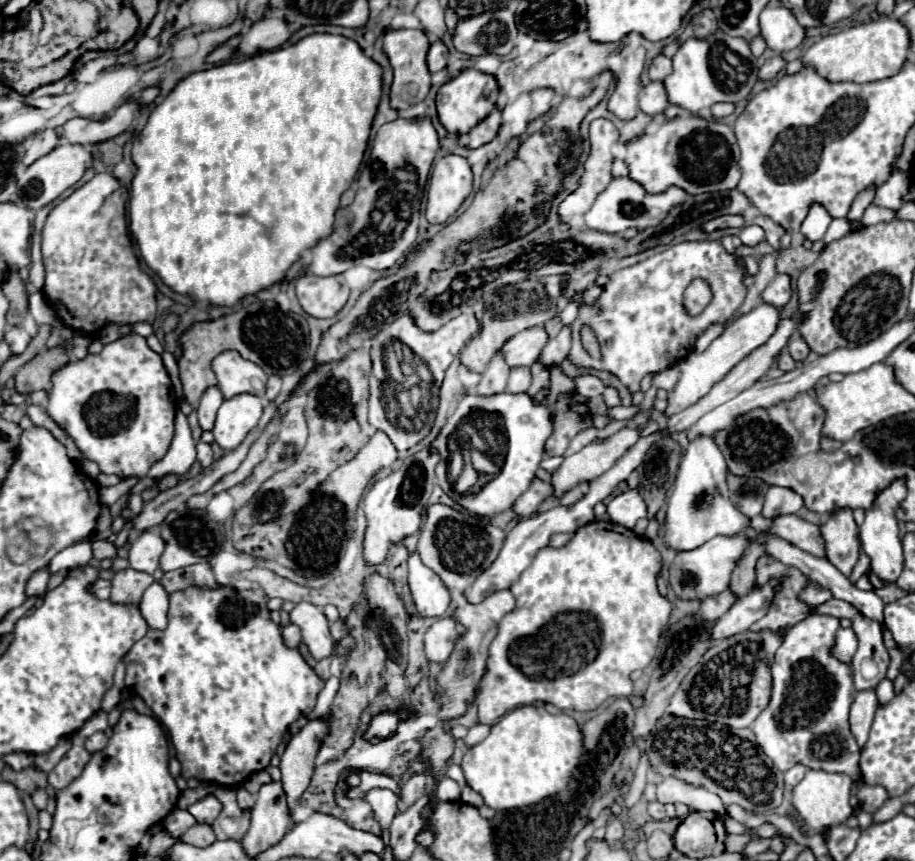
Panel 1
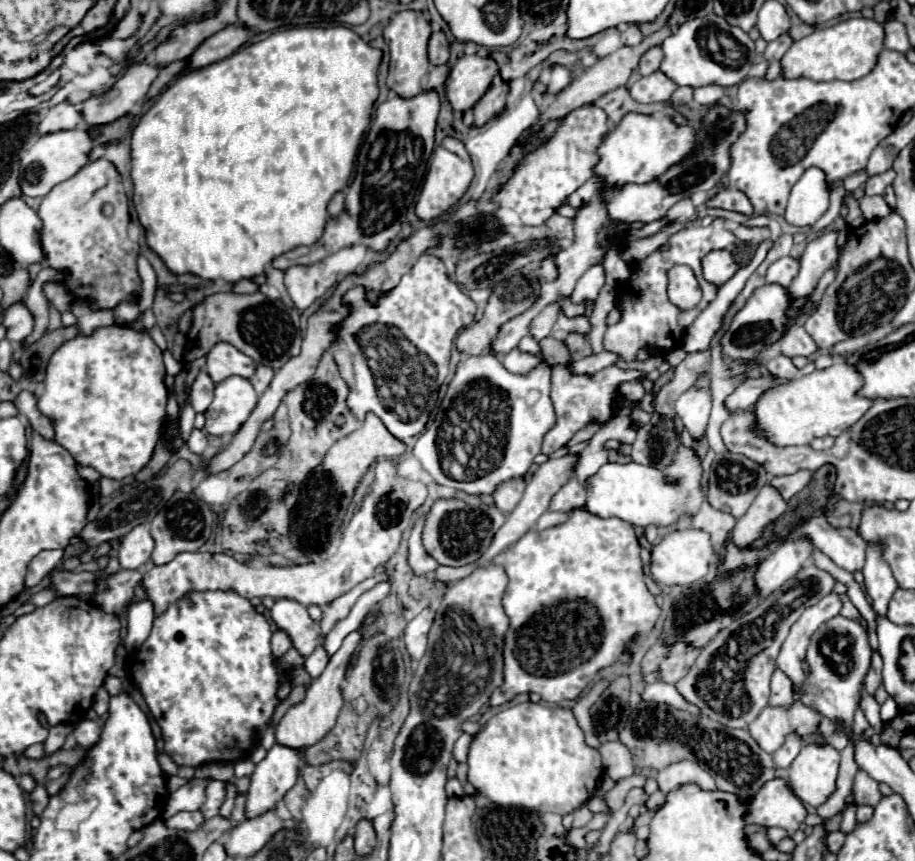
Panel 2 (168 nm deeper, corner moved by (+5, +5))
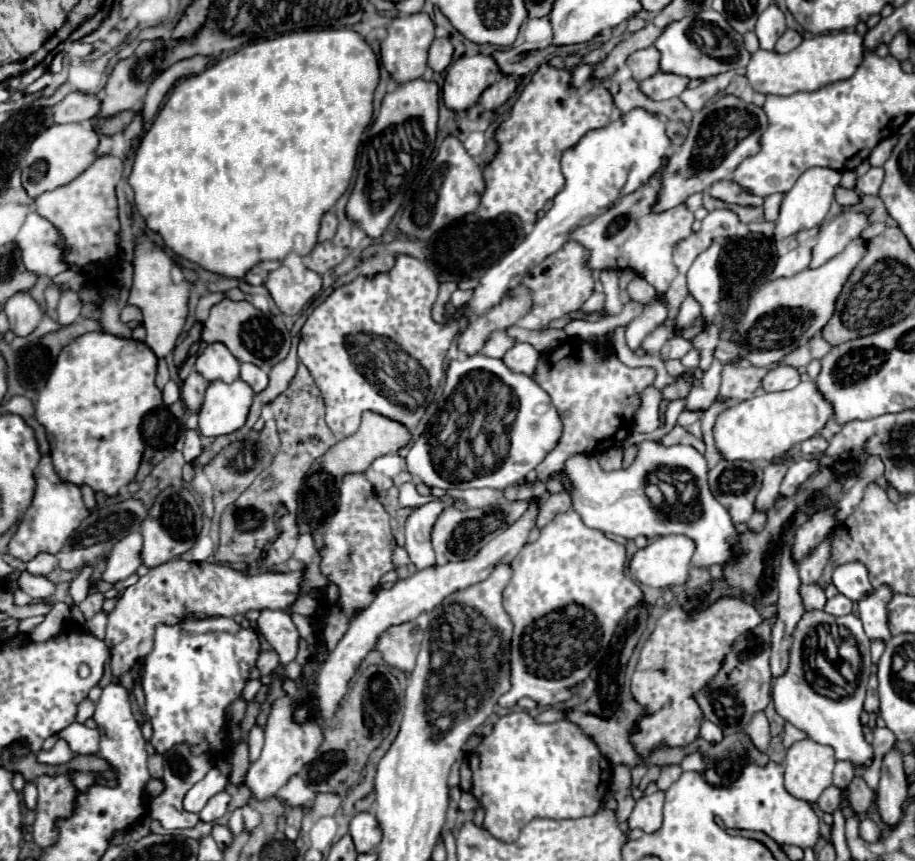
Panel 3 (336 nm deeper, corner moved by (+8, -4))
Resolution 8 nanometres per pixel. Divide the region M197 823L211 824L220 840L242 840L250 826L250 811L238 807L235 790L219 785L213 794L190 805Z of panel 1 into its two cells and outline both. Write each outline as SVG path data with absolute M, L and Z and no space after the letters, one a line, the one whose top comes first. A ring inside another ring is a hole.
M219 785L213 796L222 803L223 809L211 824L215 836L220 840L242 840L250 826L250 811L238 807L235 790Z
M210 794L204 799L198 800L195 804L190 805L188 811L190 811L194 819L197 820L197 823L212 824L217 820L222 809L222 803L218 801L216 796Z

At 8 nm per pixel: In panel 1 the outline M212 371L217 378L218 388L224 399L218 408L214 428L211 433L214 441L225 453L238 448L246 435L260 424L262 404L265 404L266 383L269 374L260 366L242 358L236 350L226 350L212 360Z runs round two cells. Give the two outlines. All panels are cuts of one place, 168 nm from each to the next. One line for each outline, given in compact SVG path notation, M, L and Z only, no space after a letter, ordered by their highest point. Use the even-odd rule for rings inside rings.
M226 350L212 360L212 371L224 399L249 392L265 400L269 374L260 366L242 358L236 350Z
M249 392L223 400L211 433L225 453L238 448L246 435L262 422L258 421L262 416L262 404L265 400Z

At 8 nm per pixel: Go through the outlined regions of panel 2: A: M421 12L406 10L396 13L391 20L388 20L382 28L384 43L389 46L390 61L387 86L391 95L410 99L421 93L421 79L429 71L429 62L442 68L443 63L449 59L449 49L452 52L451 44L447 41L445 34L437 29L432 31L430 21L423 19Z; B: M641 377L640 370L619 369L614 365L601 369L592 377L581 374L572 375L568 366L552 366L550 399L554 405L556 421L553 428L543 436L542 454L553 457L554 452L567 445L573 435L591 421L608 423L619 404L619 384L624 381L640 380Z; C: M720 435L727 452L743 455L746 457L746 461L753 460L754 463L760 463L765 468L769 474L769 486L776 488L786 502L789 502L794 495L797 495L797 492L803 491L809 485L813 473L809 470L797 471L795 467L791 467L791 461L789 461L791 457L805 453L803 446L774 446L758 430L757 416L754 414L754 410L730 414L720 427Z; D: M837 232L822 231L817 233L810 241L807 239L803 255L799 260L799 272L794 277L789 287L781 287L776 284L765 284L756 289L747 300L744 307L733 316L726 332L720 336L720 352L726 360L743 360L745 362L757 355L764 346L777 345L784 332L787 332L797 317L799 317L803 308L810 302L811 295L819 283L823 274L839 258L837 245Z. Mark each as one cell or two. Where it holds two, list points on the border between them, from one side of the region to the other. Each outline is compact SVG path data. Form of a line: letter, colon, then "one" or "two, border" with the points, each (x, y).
A: two, border (433, 31), (427, 42), (427, 57), (430, 61)
B: one
C: two, border (797, 471), (783, 475), (769, 477)
D: two, border (786, 288), (789, 303), (785, 309), (784, 331)

